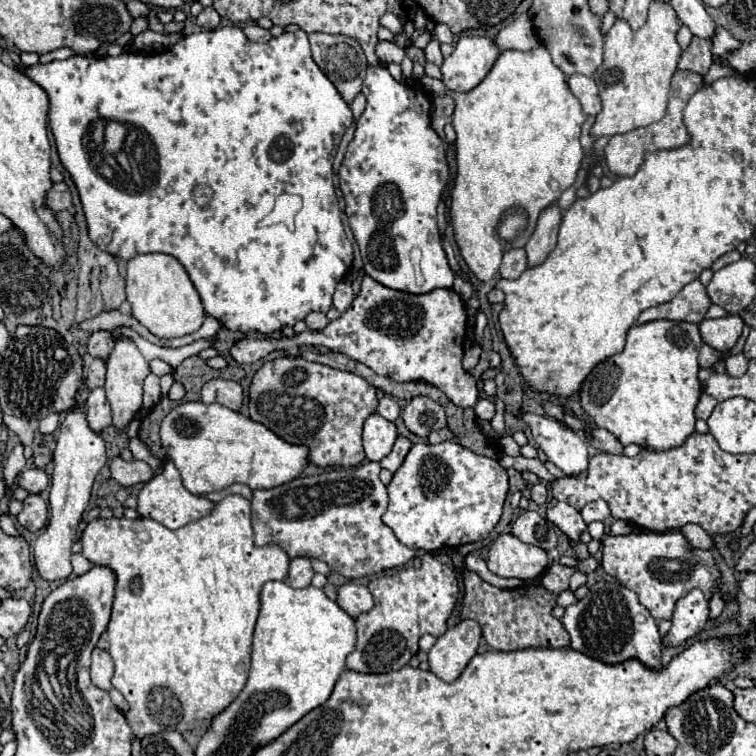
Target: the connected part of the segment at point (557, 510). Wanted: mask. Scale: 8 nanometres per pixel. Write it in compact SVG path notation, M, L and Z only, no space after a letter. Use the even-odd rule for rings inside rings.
M549 500L547 504L547 518L575 544L579 544L581 534L587 530L587 524L581 518L581 512L577 508L573 508L571 504L565 502L557 502L557 500Z

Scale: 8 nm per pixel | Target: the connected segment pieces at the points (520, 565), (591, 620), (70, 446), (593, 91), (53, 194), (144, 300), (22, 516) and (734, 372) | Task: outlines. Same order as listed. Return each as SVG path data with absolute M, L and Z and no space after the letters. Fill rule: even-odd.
M501 534L489 548L487 566L493 574L503 578L531 580L547 566L547 552L521 542L513 534Z
M615 580L597 582L583 600L565 608L561 622L571 636L573 650L585 652L587 656L603 660L607 664L637 658L649 668L661 668L663 646L655 618L645 606L639 604L633 590L617 584Z
M83 386L77 406L67 412L63 424L59 426L59 440L53 454L53 476L51 476L51 494L49 494L51 522L47 524L45 532L37 538L33 548L37 572L45 580L67 580L71 576L73 570L69 558L71 558L71 544L75 540L75 530L77 524L81 522L83 510L87 508L95 476L107 464L105 440L101 438L101 434L93 432L85 420L87 396L89 390Z
M577 74L577 76L569 76L567 82L569 82L571 92L579 98L583 112L589 116L597 116L601 112L601 100L599 100L599 88L595 80Z
M59 182L59 184L53 184L53 188L47 192L47 200L45 200L45 206L49 210L53 210L55 214L67 210L71 206L71 194L69 194L69 188L65 182Z
M139 254L127 262L127 300L133 306L133 316L163 340L193 334L205 320L201 298L185 268L167 254Z
M29 494L23 500L23 510L19 512L17 522L31 532L37 532L45 526L45 522L47 522L47 504L43 502L43 498L39 494Z
M731 354L725 360L729 376L743 376L747 372L747 358L743 354Z

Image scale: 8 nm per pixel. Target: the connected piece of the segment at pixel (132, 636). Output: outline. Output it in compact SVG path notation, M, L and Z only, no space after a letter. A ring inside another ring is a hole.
M231 494L225 496L221 502L217 502L213 506L213 510L195 520L185 524L183 528L177 530L169 530L165 526L161 526L155 520L93 520L87 524L83 538L83 556L95 564L95 566L107 566L115 572L117 578L117 586L115 586L115 602L113 602L113 614L111 614L111 622L107 628L107 638L109 638L109 654L115 662L115 674L113 674L113 686L125 696L125 700L129 702L129 712L127 722L133 730L133 734L137 738L145 738L147 734L157 734L163 730L177 730L177 732L185 732L185 730L205 730L209 726L209 720L219 714L221 710L225 710L233 698L243 690L245 682L247 682L247 674L249 674L249 660L251 660L251 638L253 638L253 628L255 628L255 620L259 614L259 592L261 586L267 580L285 580L287 572L289 572L289 562L291 558L287 556L287 552L277 546L277 544L265 544L265 546L255 546L253 542L253 526L251 526L251 502L239 494Z

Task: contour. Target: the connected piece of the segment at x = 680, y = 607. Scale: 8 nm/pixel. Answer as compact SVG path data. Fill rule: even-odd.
M693 588L687 596L677 600L671 618L673 626L667 634L665 644L677 646L683 644L687 638L693 638L705 626L707 618L709 618L709 600L699 588Z

